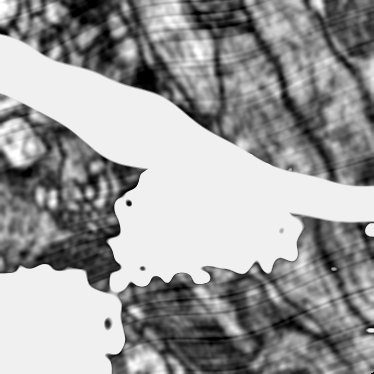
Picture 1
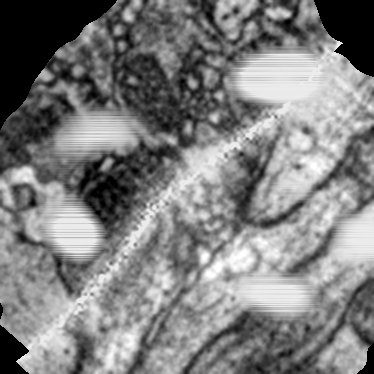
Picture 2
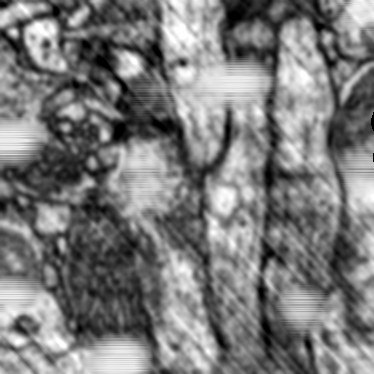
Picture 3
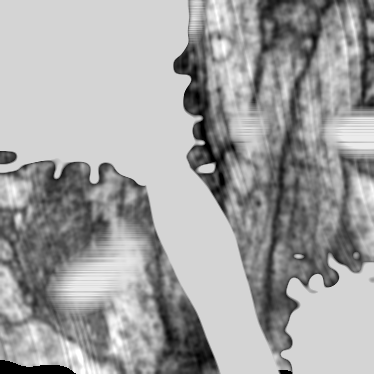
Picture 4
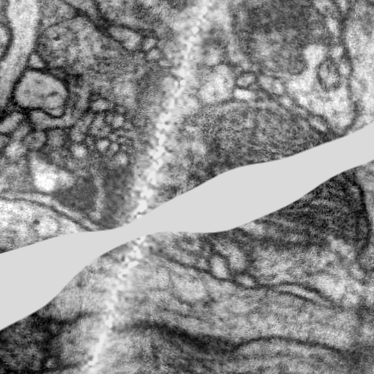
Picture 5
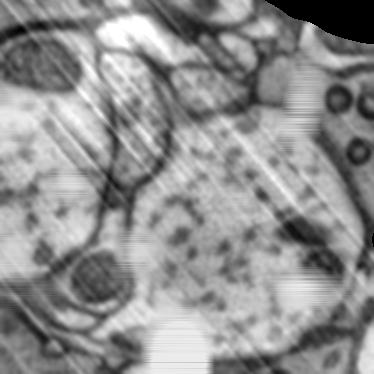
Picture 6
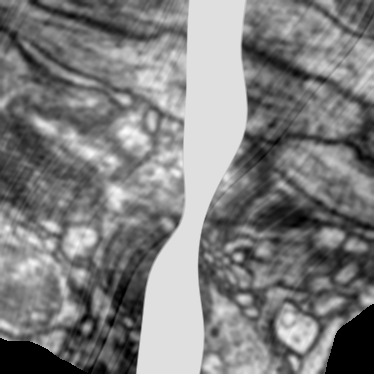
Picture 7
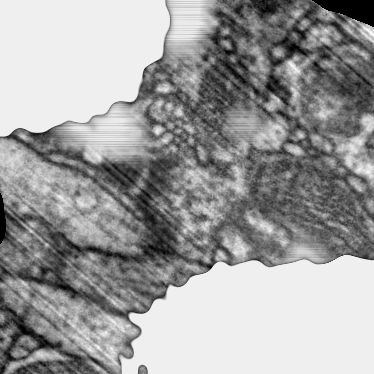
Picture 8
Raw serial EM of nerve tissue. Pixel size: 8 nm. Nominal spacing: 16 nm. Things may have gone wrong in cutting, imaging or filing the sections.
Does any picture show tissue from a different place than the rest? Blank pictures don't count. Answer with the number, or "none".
6

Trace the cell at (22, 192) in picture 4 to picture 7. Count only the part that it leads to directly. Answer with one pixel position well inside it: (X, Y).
(75, 245)

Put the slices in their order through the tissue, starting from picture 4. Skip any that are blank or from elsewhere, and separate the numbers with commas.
4, 3, 2, 5, 8, 7, 1

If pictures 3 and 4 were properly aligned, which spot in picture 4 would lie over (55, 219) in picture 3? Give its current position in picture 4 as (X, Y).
(15, 194)

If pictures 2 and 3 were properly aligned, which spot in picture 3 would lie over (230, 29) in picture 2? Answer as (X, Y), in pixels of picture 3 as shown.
(55, 62)

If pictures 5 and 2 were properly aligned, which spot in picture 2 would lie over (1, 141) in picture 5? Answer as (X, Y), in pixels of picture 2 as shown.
(296, 26)

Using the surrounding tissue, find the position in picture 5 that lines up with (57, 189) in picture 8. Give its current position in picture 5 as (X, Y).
(15, 222)

